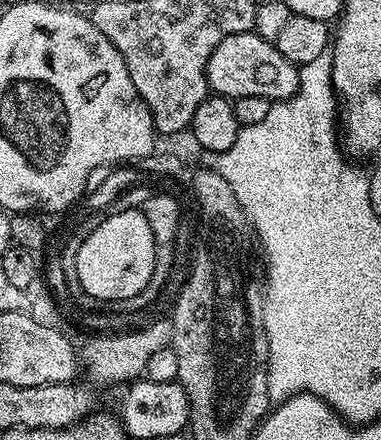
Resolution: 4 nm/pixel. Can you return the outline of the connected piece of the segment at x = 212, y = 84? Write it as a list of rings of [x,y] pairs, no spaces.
[[[256,31],[227,35],[207,59],[205,74],[210,90],[216,96],[236,99],[247,95],[266,97],[270,103],[286,101],[297,90],[299,83],[298,66],[292,65],[279,55],[276,44],[263,39]]]

